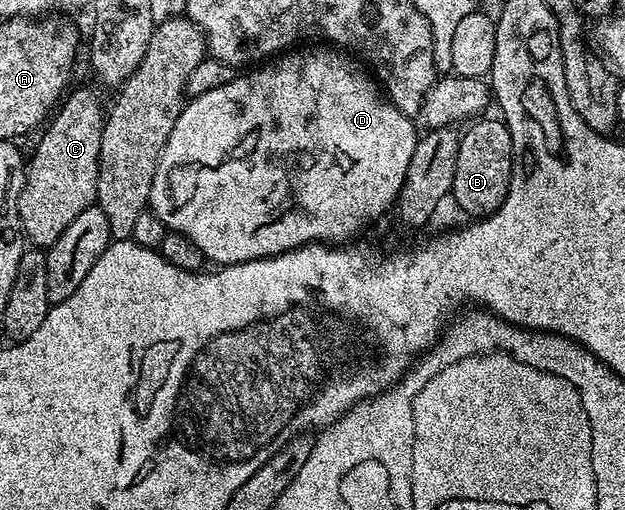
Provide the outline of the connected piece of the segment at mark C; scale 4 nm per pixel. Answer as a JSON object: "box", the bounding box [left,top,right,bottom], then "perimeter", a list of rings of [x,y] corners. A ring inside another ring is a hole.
{"box":[18,87,106,249],"perimeter":[[[80,87],[69,90],[66,98],[57,106],[54,114],[43,128],[44,136],[38,142],[38,151],[34,152],[26,163],[24,188],[18,197],[18,213],[22,234],[29,244],[36,249],[47,249],[66,233],[70,221],[82,213],[82,209],[96,203],[98,189],[98,169],[100,168],[100,146],[102,129],[106,118],[105,108],[100,108],[100,99],[92,91]]]}

